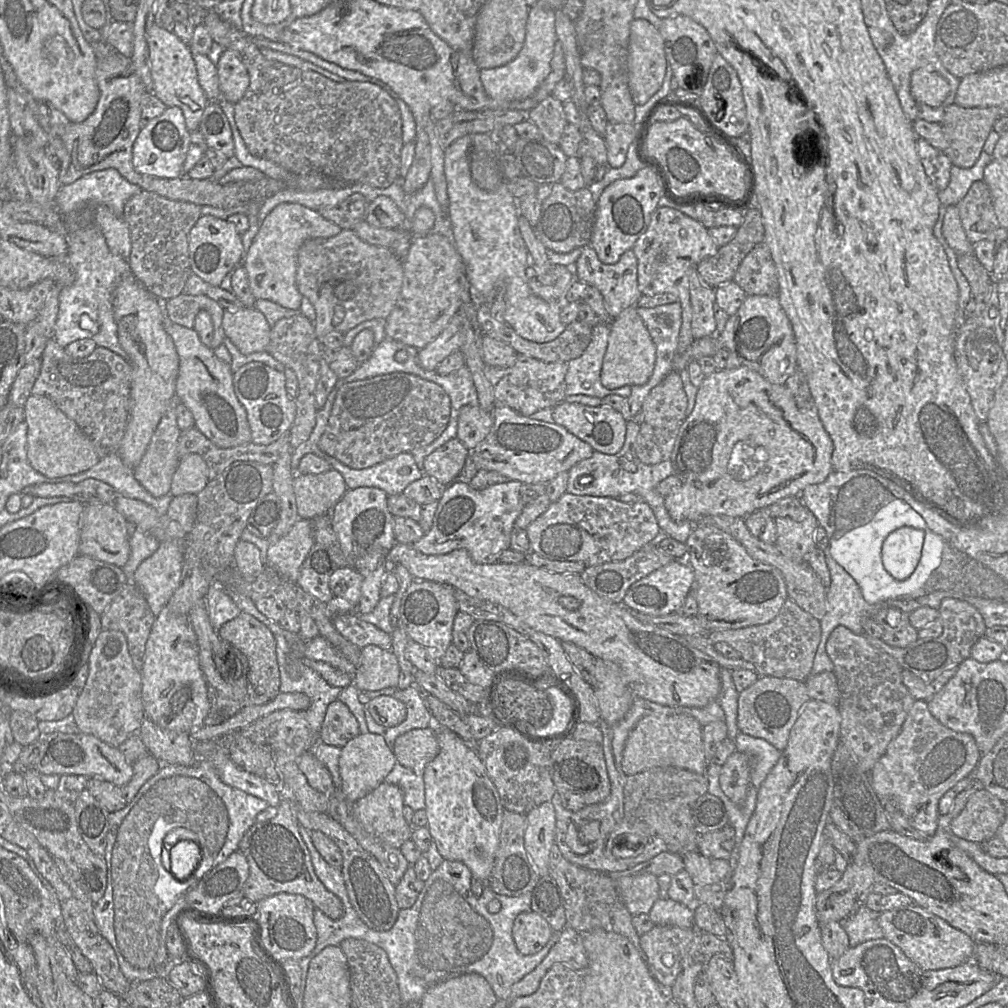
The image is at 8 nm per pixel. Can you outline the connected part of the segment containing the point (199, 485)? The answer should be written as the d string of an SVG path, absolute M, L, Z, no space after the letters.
M188 454L179 459L172 477L170 494L172 496L186 493L197 495L209 482L208 468L199 454Z

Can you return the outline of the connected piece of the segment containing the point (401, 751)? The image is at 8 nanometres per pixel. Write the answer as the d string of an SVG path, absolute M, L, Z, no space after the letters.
M412 729L398 736L392 749L397 762L423 776L426 766L439 753L436 729Z

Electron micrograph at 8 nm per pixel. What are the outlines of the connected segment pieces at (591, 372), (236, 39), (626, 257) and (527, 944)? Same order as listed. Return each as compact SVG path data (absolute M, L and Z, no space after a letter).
M599 323L592 328L591 340L584 353L567 362L565 395L586 395L602 399L608 395L628 398L631 386L608 389L601 383L603 359L608 346L610 325Z
M213 10L207 12L203 25L207 28L214 42L217 42L225 49L231 49L238 54L248 71L250 83L242 99L234 104L234 118L237 128L251 154L271 160L294 174L318 172L337 182L362 182L376 188L387 188L396 180L401 162L401 150L404 145L402 138L402 119L396 100L386 90L370 82L348 80L335 82L317 72L301 70L296 67L282 64L278 61L269 60L261 53L251 36L243 30L237 29L231 23L223 20Z
M587 245L573 266L575 278L599 290L603 296L605 308L611 319L616 318L629 307L637 307L637 301L642 296L638 288L637 258L632 250L624 252L615 264L603 264L594 249Z
M533 911L520 913L513 923L513 940L518 951L525 956L538 953L552 934L549 923Z

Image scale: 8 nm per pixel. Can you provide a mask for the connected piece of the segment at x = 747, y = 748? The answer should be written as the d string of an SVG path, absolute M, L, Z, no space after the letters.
M739 733L735 738L735 745L737 751L746 754L750 759L750 785L758 791L782 752L762 738L743 733Z

